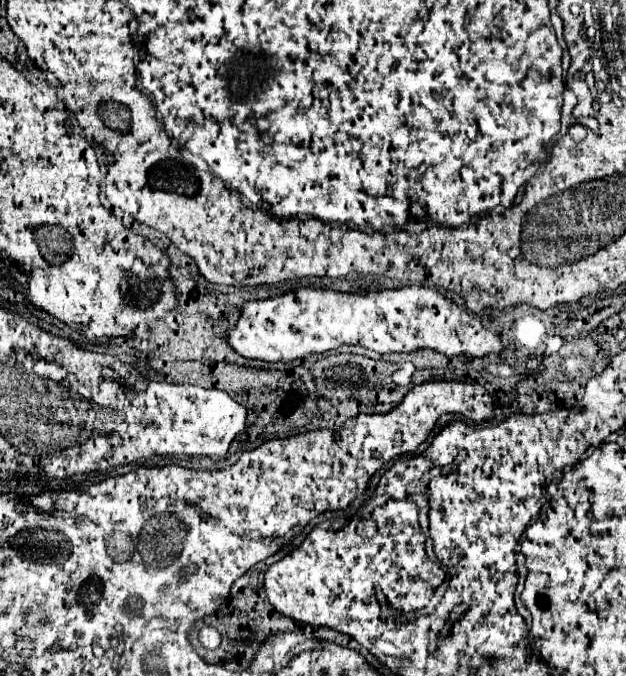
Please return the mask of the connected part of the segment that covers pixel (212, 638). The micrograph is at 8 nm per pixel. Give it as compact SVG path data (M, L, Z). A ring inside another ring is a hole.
M202 627L200 629L200 641L208 649L216 649L220 645L220 633L214 627Z

